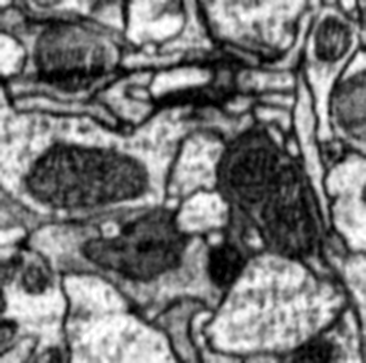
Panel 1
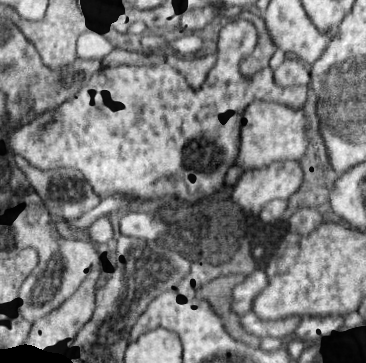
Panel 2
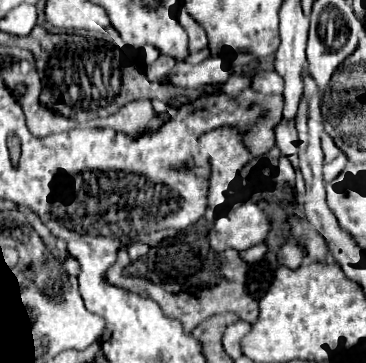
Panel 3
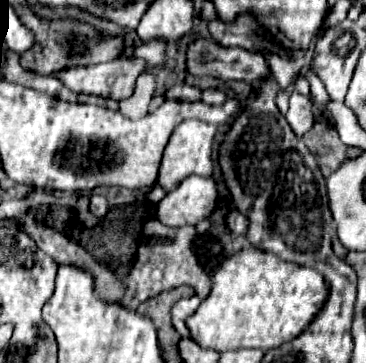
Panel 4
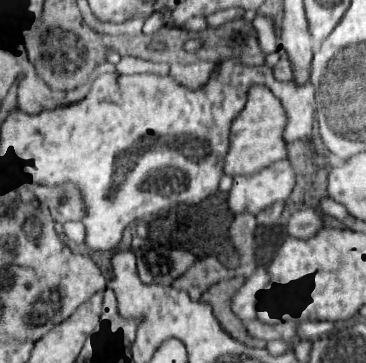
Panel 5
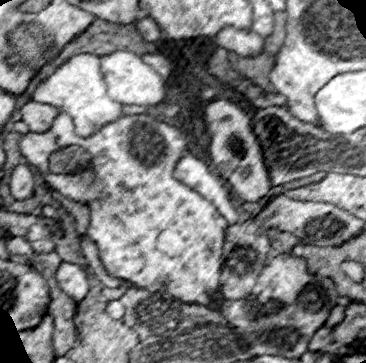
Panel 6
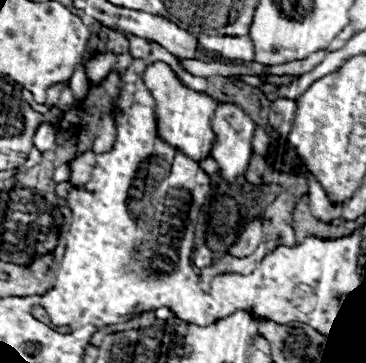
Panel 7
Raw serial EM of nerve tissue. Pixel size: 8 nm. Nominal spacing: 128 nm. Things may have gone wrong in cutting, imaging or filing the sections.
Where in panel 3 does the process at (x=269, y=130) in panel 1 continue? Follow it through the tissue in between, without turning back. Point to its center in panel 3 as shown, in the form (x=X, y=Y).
(x=287, y=172)

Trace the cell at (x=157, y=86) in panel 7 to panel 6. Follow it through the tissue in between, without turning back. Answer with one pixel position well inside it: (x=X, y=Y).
(x=77, y=87)

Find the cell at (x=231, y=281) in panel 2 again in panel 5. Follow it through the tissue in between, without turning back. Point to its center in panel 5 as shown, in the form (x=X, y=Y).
(x=219, y=296)

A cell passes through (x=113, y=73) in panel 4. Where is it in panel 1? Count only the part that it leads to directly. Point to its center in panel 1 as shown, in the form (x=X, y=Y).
(x=116, y=96)

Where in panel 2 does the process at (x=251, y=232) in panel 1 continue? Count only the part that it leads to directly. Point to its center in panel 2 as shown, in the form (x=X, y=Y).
(x=306, y=220)

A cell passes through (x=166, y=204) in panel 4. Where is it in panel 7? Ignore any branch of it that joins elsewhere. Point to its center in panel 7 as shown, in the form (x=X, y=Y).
(x=235, y=130)

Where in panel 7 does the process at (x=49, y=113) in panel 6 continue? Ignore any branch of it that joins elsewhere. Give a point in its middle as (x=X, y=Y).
(x=139, y=47)

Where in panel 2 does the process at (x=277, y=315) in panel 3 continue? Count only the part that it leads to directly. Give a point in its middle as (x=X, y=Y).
(x=328, y=273)

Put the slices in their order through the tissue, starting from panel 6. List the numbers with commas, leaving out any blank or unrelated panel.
6, 2, 5, 7, 3, 1, 4

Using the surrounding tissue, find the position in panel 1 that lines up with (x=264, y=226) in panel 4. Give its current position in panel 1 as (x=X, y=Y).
(x=262, y=237)

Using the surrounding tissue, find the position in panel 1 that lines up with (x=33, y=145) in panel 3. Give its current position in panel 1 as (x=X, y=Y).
(x=18, y=121)

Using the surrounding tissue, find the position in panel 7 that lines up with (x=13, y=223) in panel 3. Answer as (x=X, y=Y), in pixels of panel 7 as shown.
(x=111, y=356)

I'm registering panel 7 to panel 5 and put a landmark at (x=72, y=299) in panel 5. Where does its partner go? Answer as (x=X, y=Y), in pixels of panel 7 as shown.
(x=235, y=339)

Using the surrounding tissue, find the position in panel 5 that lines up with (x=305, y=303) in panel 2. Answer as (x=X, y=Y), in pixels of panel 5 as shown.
(x=320, y=300)

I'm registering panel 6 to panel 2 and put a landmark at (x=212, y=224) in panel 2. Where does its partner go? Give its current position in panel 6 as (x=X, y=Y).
(x=209, y=119)

